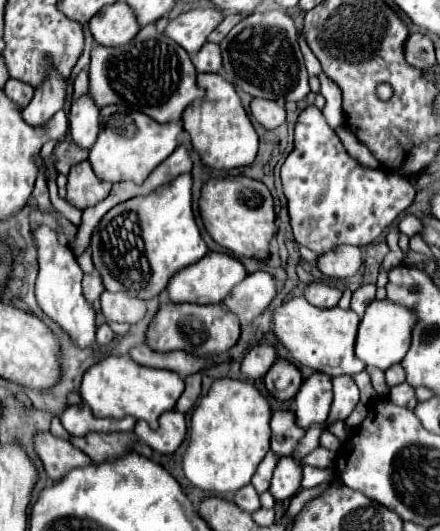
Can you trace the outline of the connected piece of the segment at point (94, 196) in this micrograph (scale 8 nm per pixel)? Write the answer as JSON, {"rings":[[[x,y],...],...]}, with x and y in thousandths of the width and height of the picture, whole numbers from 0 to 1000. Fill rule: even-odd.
{"rings":[[[202,303],[175,307],[161,315],[157,341],[152,341],[152,379],[175,394],[198,394],[234,379],[252,360],[252,345],[230,341]]]}

